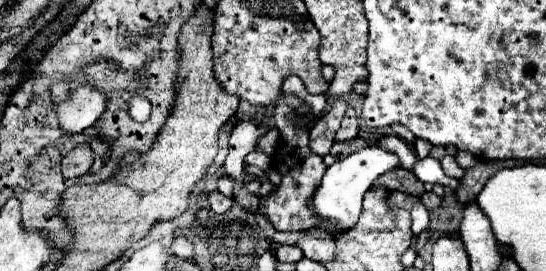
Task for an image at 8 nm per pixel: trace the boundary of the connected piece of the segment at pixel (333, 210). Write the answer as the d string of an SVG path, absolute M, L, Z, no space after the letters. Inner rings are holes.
M367 146L363 150L357 150L353 154L349 154L347 158L337 160L333 166L327 168L325 176L323 176L323 184L317 188L311 208L317 210L317 214L321 218L331 218L337 224L345 226L345 228L353 228L351 224L357 222L359 214L361 214L361 202L363 202L363 194L373 186L373 182L389 170L401 168L401 162L397 158L395 152L383 150L379 146Z

